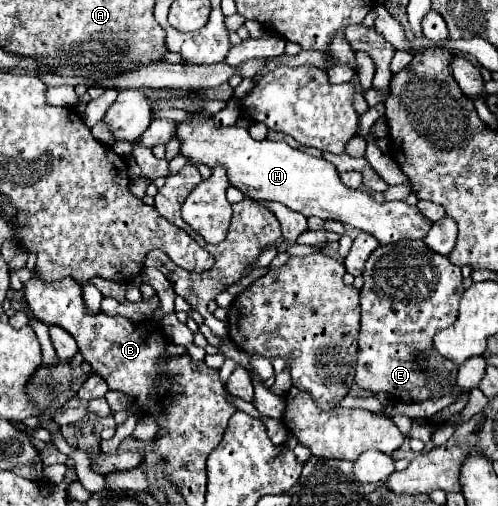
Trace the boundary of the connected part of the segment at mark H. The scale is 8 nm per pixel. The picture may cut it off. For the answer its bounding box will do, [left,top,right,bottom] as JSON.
[175,112,431,244]

